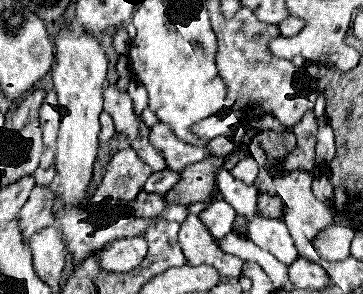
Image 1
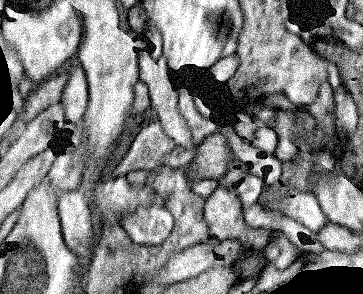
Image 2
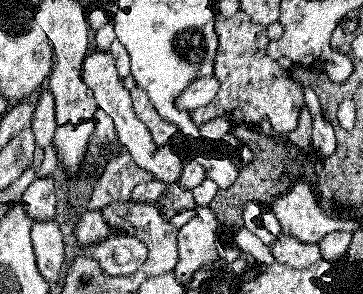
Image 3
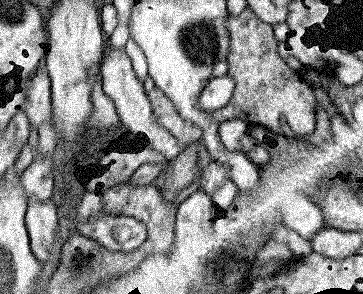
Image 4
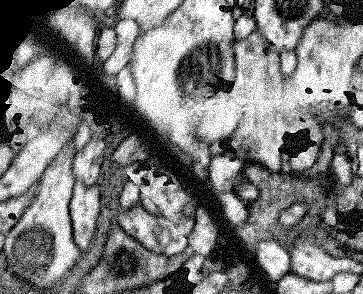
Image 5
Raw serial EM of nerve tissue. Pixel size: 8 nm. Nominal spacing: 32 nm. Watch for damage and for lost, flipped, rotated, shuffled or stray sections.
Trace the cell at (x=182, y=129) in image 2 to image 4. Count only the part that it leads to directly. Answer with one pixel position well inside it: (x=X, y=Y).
(x=128, y=92)

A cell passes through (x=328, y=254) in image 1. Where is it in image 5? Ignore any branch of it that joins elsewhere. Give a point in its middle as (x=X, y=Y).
(x=346, y=282)

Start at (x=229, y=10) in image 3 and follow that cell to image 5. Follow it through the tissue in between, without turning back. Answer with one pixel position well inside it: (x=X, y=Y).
(x=245, y=25)

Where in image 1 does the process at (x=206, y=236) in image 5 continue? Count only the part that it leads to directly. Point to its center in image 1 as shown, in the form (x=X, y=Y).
(x=201, y=249)

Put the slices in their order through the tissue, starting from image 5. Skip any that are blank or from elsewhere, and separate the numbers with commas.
5, 4, 3, 2, 1

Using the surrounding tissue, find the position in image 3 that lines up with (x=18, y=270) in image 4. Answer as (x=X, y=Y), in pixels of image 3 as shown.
(x=24, y=287)

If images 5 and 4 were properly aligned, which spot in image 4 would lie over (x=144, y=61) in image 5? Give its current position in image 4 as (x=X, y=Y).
(x=145, y=30)

